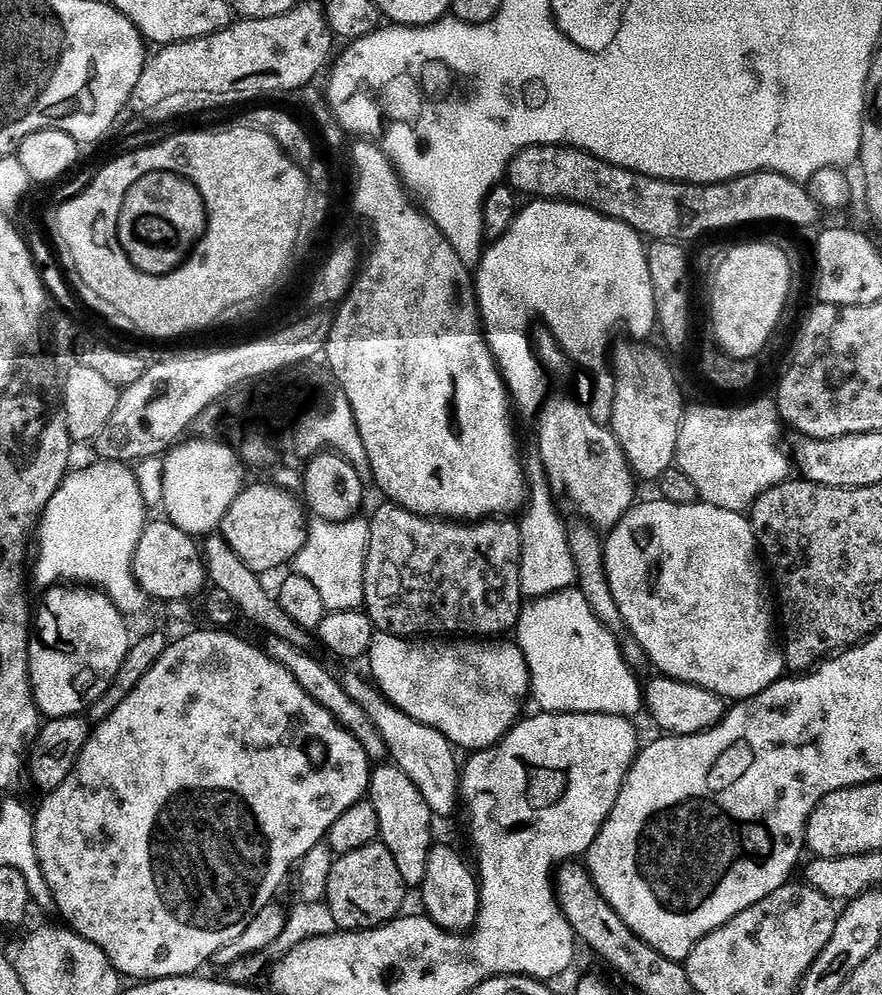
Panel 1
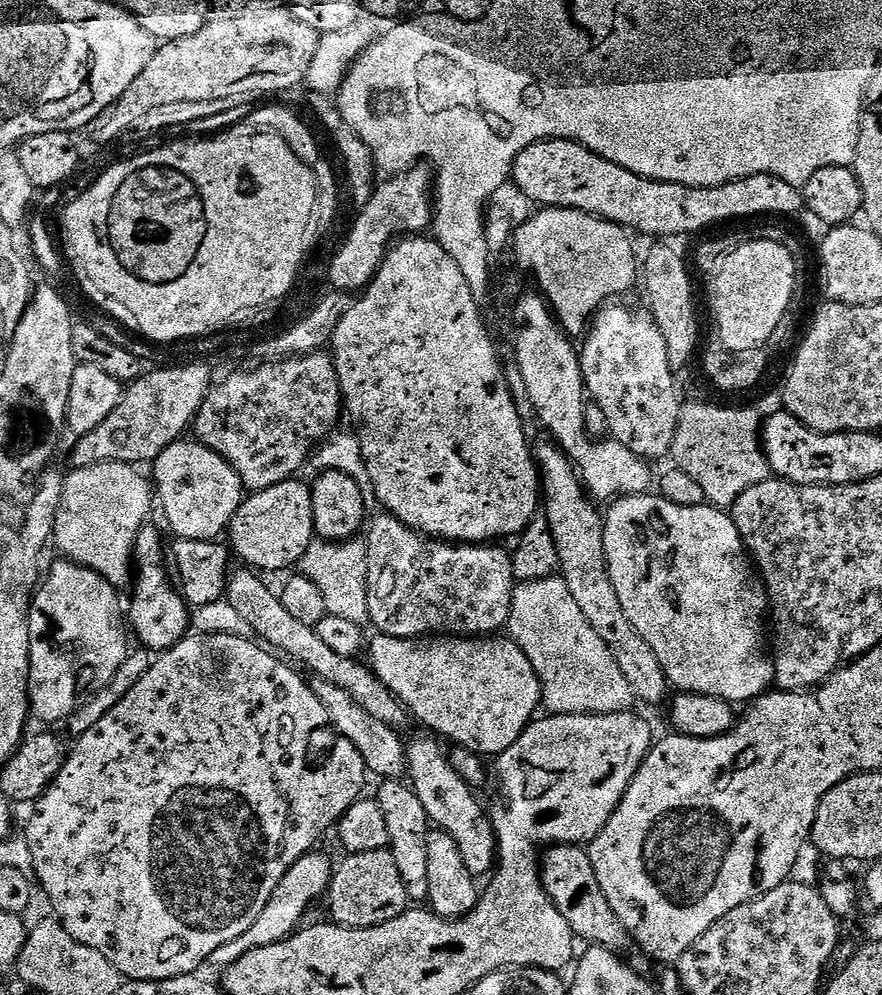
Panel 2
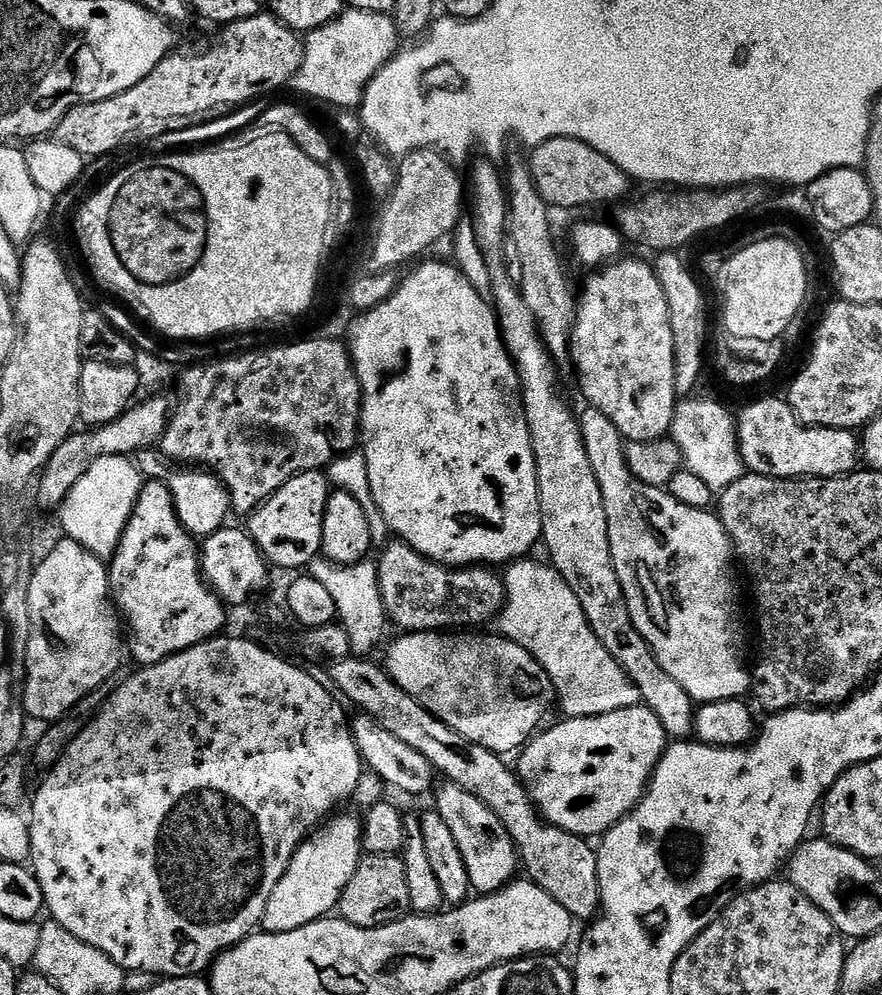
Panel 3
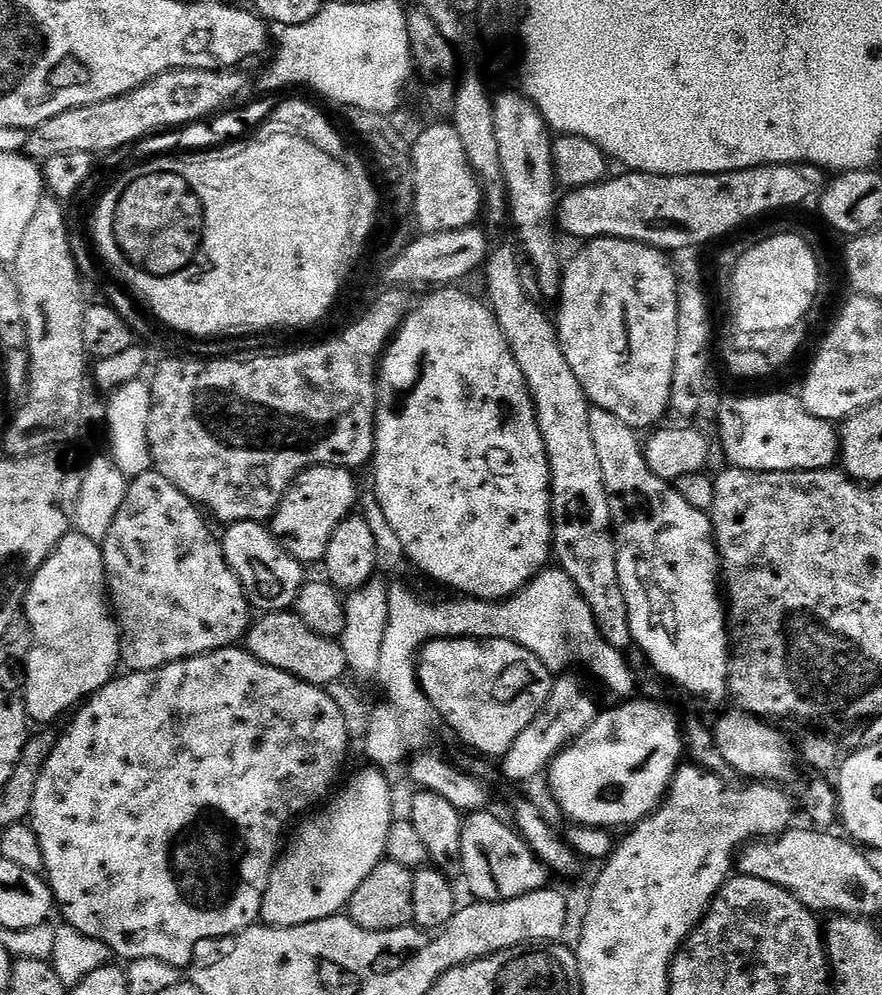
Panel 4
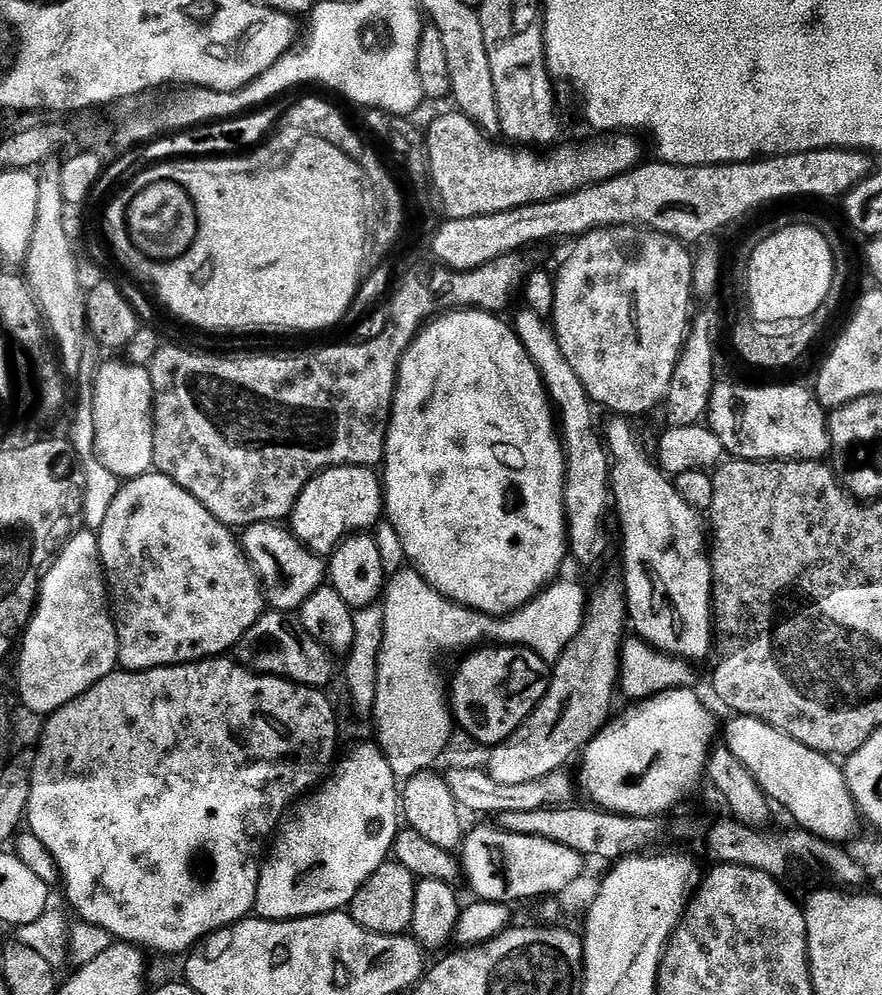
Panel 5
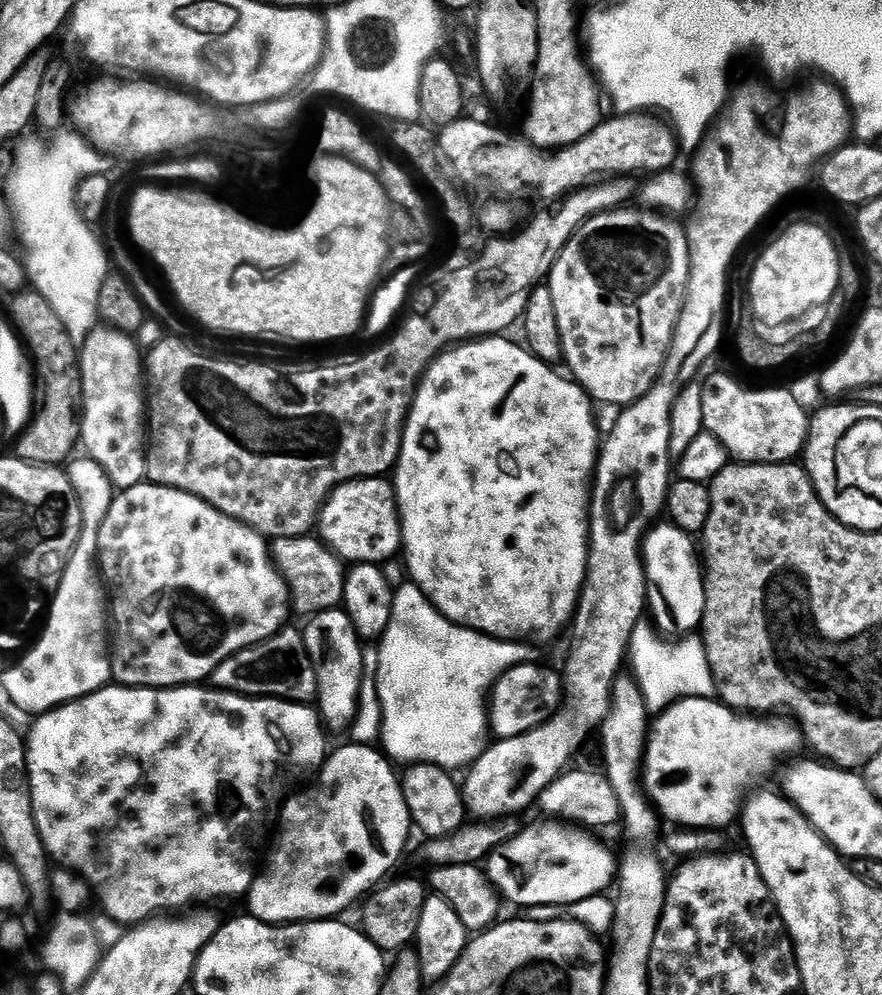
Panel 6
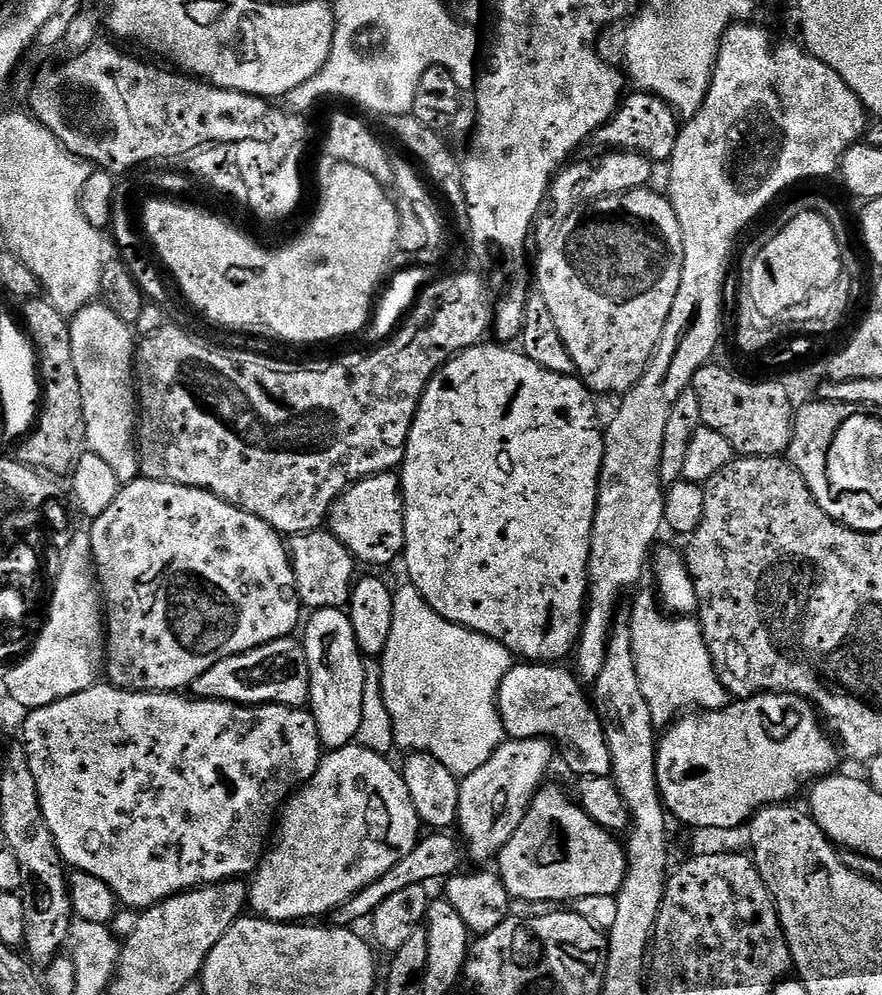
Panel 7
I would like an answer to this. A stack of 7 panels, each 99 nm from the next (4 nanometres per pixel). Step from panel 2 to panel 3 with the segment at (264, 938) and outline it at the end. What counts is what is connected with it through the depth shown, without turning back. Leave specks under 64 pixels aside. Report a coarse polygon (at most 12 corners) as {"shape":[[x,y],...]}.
{"shape":[[336,814],[292,855],[265,932],[323,920],[362,859],[362,824]]}

